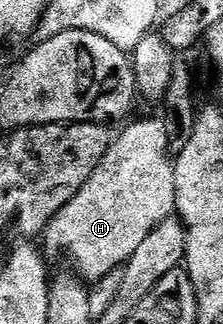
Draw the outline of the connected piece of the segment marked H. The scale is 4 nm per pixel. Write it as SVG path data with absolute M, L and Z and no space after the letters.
M144 120L131 124L121 133L118 132L107 145L104 154L89 171L87 179L51 220L44 234L45 251L52 254L66 252L85 281L98 282L102 277L113 275L133 256L151 230L164 220L171 219L176 211L175 163L170 154L167 124L162 120Z

